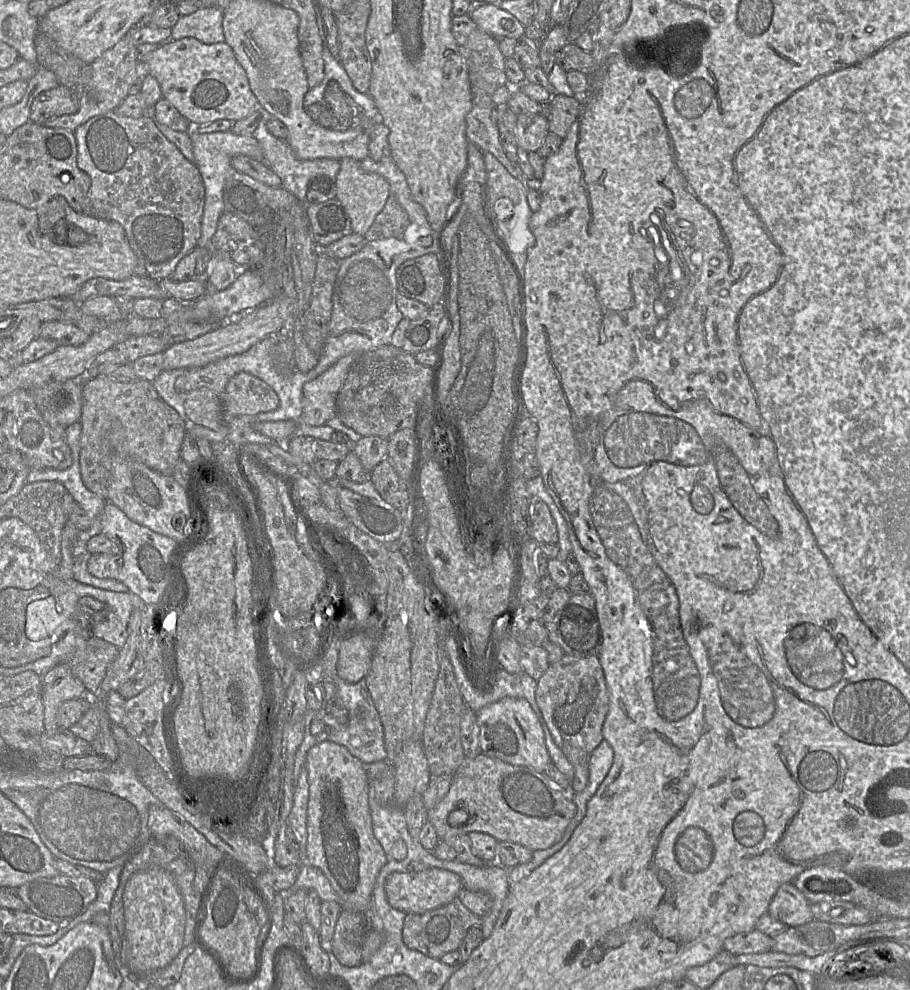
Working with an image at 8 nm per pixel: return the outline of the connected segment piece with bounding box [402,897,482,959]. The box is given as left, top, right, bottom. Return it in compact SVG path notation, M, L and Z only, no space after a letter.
M456 897L452 902L422 914L407 913L404 919L402 937L409 948L431 958L440 959L446 953L459 949L471 927L481 927L482 929L482 917L471 912Z

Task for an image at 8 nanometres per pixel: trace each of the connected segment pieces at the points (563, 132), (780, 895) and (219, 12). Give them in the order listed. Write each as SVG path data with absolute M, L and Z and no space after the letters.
M556 93L552 95L550 104L552 113L548 120L549 131L564 139L579 116L580 98Z
M792 883L781 885L768 907L768 914L788 927L814 920L810 902Z
M219 7L198 8L190 15L179 17L170 38L194 37L205 44L225 42L223 17L224 10Z

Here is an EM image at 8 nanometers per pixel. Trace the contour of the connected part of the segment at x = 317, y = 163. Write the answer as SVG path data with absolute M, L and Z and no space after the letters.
M260 104L256 105L256 110L261 114L261 120L253 132L252 136L258 141L263 151L263 162L281 179L282 188L294 195L300 202L305 202L308 186L311 180L316 177L327 177L335 181L340 169L340 163L335 159L298 159L289 144L285 140L274 137L267 129L267 122L273 117L265 111Z

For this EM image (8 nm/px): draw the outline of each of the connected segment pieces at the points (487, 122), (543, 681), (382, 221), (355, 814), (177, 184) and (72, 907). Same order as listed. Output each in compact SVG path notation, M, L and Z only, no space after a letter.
M469 15L453 16L452 32L459 52L467 65L472 94L472 109L466 117L468 143L476 145L483 152L493 154L513 177L524 181L524 174L520 166L509 160L502 147L499 129L494 120L493 95L499 87L508 84L505 73L506 58L502 55L496 39L482 31Z
M565 654L558 662L550 664L537 681L536 702L554 742L574 768L571 795L579 793L588 784L588 761L604 739L602 729L609 710L607 684L598 657Z
M391 194L382 211L376 216L373 224L364 235L367 242L395 238L402 240L410 224L407 213Z
M330 741L312 747L305 766L309 801L303 864L323 872L340 897L342 910L364 912L370 904L378 873L387 863L383 847L373 833L366 766L346 747Z
M108 111L91 118L73 133L77 142L77 165L91 179L83 214L122 225L138 260L135 275L146 275L155 281L170 277L179 261L197 246L201 236L205 188L195 163L187 160L148 116L132 118Z
M59 874L50 878L38 878L15 890L15 894L35 915L52 920L59 928L66 927L73 919L82 915L97 897L97 883L85 877L71 877Z

